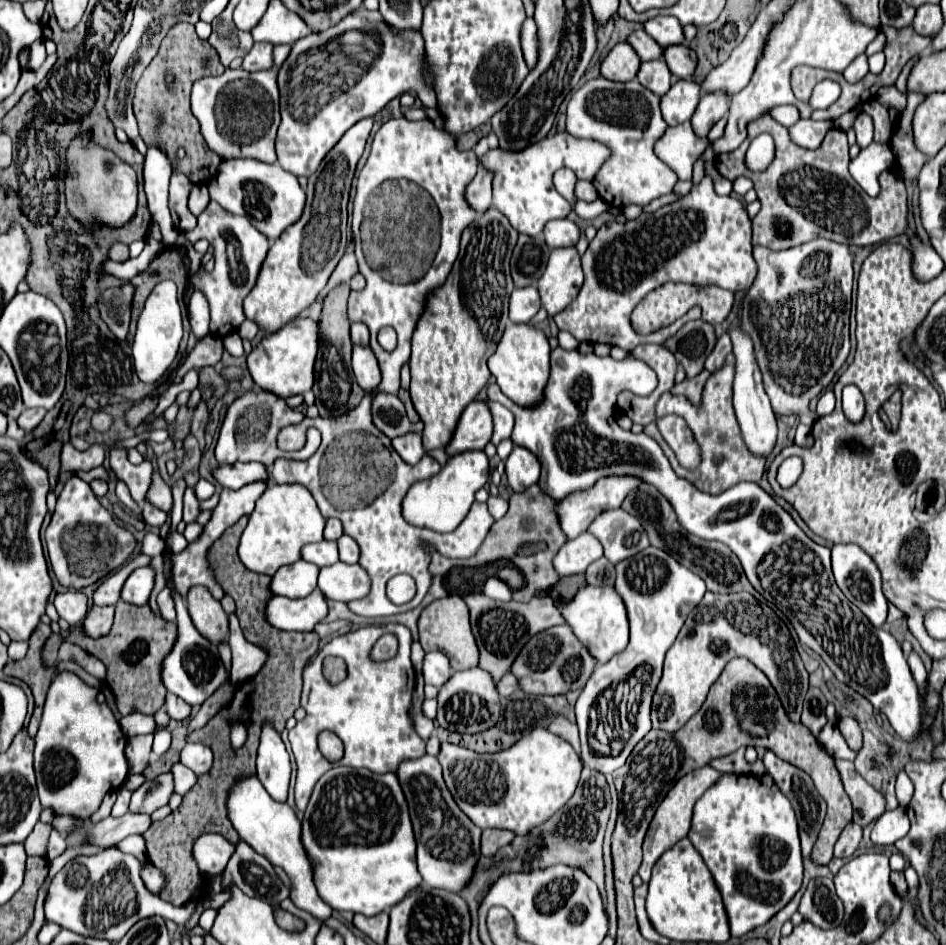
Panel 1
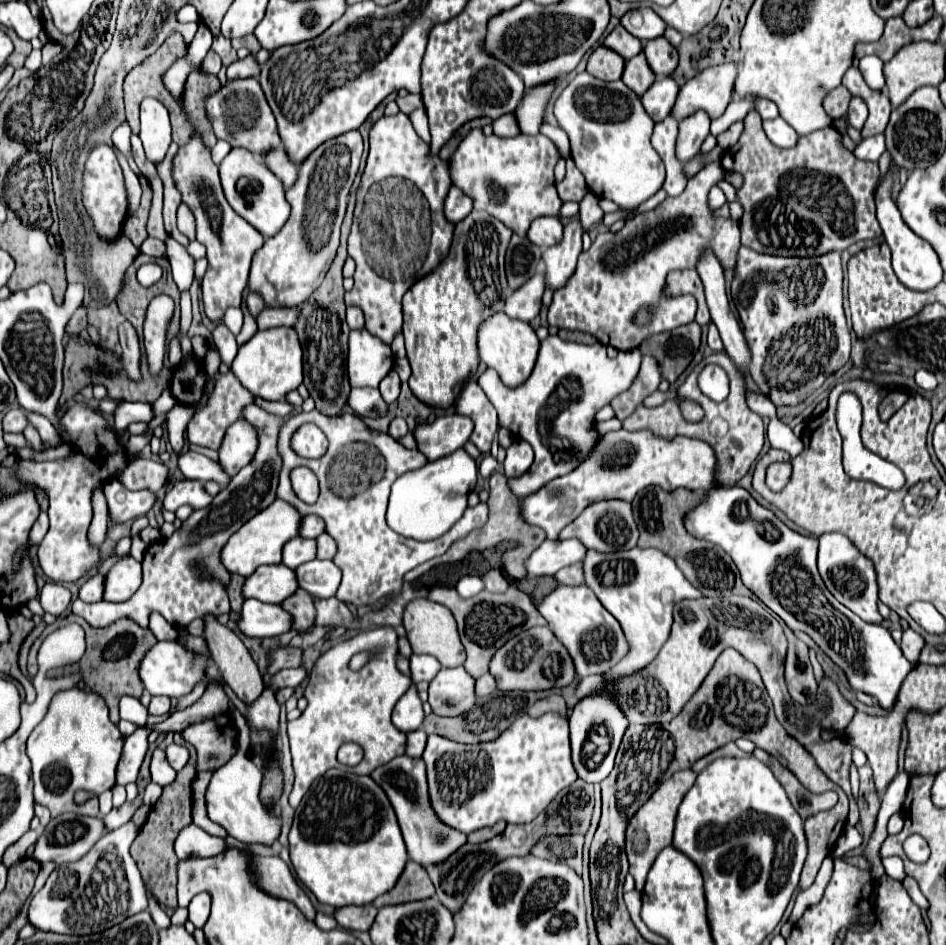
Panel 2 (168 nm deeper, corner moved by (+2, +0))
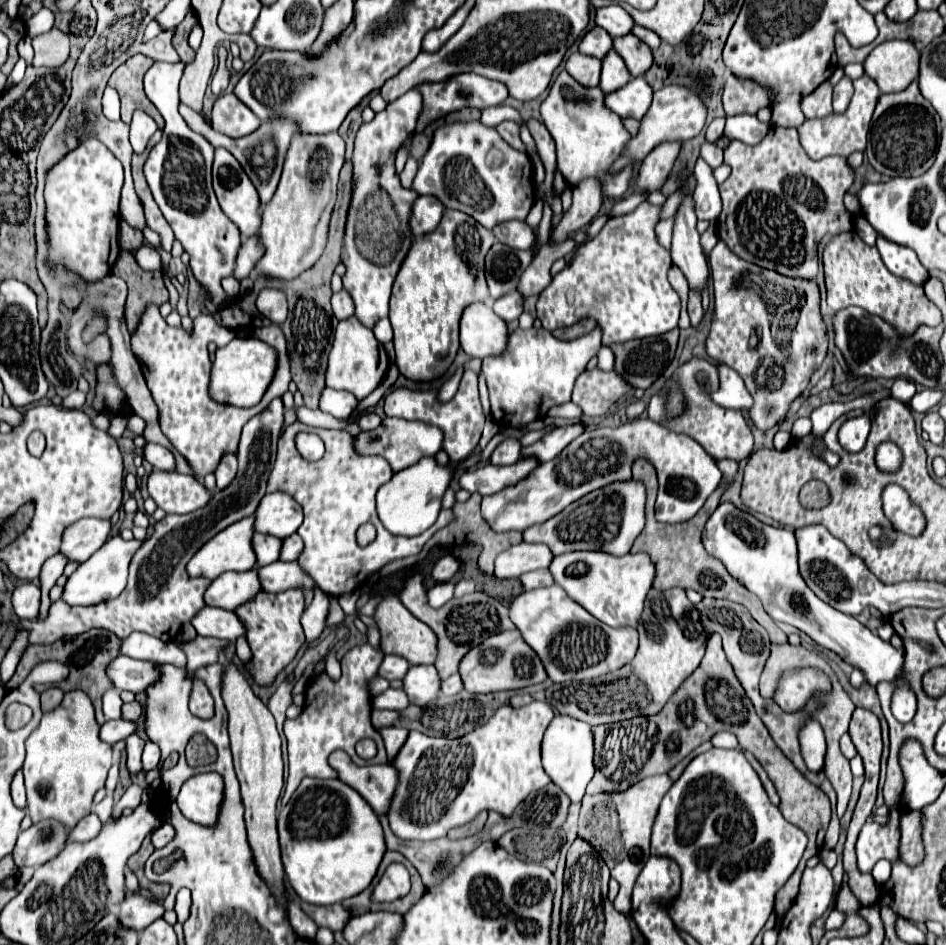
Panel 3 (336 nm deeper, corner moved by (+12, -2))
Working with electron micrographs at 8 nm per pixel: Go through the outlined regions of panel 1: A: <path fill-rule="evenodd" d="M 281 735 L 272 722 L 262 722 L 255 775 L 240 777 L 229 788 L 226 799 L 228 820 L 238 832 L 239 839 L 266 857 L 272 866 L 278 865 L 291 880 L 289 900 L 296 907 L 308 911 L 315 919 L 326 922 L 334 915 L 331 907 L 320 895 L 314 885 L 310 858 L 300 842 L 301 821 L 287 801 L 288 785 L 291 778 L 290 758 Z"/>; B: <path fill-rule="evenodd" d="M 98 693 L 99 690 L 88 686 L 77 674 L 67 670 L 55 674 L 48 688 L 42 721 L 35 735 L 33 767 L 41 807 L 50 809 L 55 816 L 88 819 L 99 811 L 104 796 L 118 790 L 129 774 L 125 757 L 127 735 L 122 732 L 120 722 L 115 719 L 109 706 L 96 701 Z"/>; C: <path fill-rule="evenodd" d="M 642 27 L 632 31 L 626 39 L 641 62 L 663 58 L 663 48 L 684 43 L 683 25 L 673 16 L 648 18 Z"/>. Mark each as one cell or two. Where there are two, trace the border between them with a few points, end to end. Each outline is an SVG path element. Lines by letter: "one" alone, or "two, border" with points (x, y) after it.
A: two, border (256, 773), (258, 780), (265, 790), (275, 800), (285, 802)
B: one
C: two, border (642, 30), (653, 39), (663, 47)

